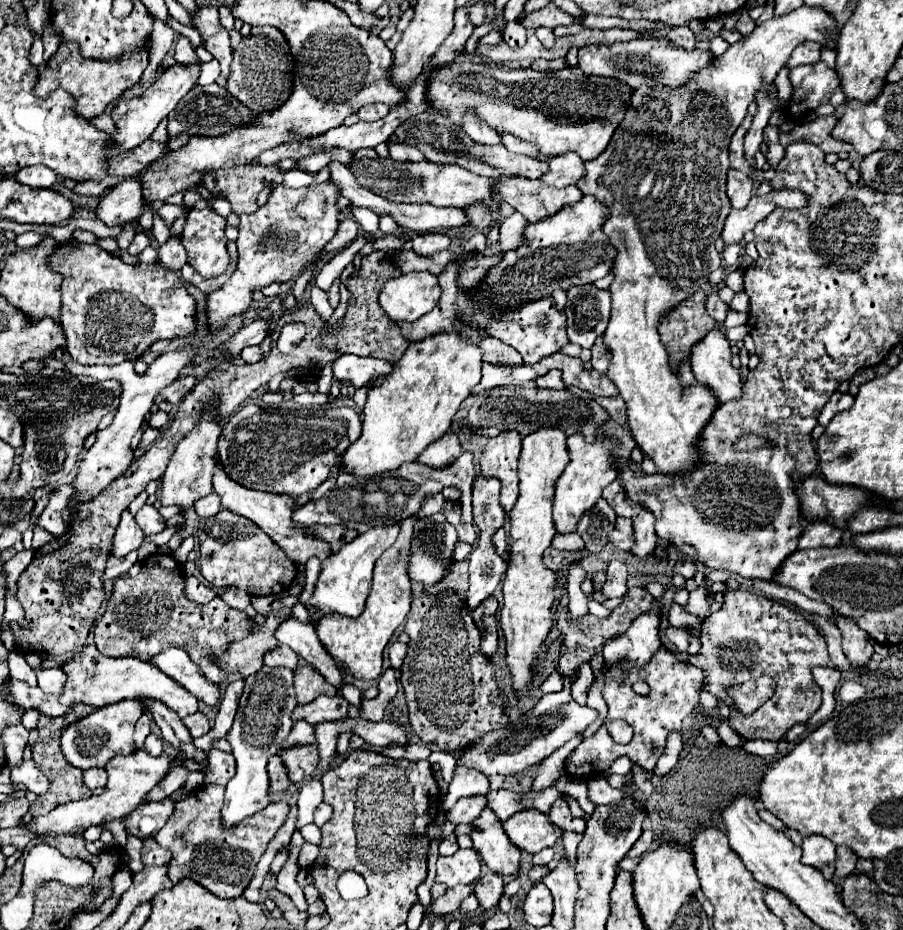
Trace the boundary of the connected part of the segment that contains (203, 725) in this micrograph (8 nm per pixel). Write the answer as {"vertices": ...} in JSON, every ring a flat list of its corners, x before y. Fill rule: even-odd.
{"vertices":[[196,712,196,714,192,714,192,716,186,716,182,722,184,722,184,726,188,728,188,732,190,732,192,738,204,736,204,734,210,730,208,718,206,718,202,712]]}

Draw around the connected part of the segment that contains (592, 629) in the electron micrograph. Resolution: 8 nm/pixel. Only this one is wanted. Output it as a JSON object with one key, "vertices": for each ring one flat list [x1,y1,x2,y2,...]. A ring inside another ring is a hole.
{"vertices":[[632,588,626,596,624,596,626,602,622,602,622,606,618,606,606,620,598,620,590,614,578,618,578,620,568,620,568,596,564,594,562,598,562,604,558,608,558,622,556,626,562,630,564,634,564,646,562,646,562,654,560,654,560,660,558,660,558,672,564,676,576,676,578,674,578,666,582,662,590,662,590,658,594,654,598,654,602,650,602,644,604,640,612,640,616,636,620,636,626,628,630,628,630,624,636,620,636,616,648,612,652,608,652,594,648,594,644,588]]}

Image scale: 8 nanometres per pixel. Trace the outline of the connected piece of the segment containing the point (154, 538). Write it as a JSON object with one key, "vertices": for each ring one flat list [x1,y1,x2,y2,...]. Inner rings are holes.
{"vertices":[[168,528,166,531,163,531,162,533,146,536,144,541,153,542,157,546,161,546,167,544,169,542,168,538,171,539,176,532,176,528]]}

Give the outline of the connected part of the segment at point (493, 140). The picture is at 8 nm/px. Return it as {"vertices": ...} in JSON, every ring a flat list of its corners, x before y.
{"vertices":[[466,112,464,120,462,120,462,130,478,144,498,144,500,138,498,134,484,122,480,120,480,116,476,116,476,112]]}

